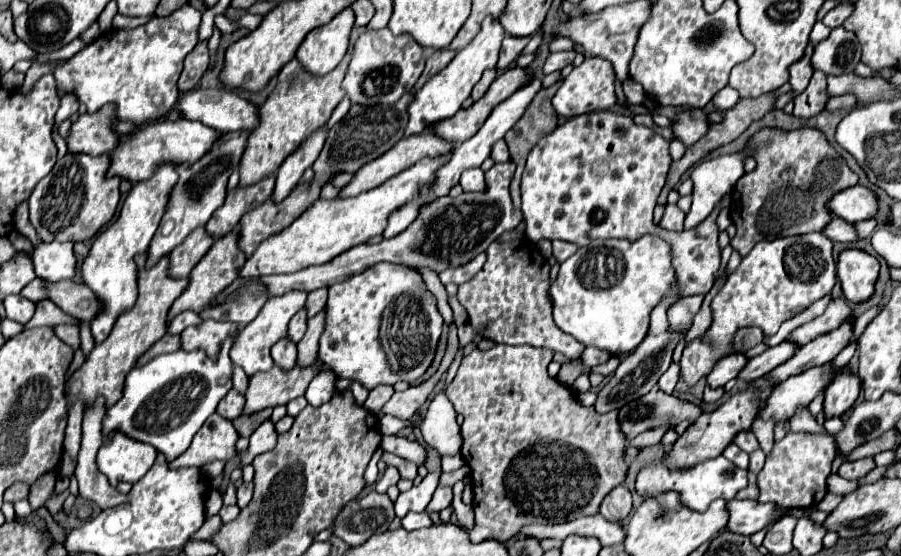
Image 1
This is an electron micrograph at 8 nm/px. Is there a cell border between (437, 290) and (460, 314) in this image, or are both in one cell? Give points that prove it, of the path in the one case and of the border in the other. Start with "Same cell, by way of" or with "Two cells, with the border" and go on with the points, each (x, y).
Two cells, with the border (444, 285), (447, 291), (448, 304), (450, 305), (450, 308), (452, 308), (455, 322)

